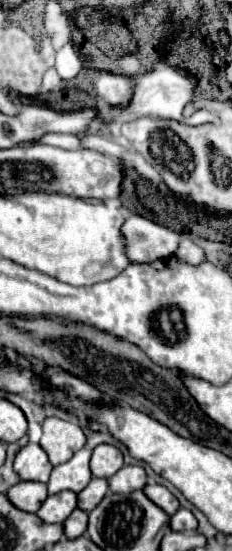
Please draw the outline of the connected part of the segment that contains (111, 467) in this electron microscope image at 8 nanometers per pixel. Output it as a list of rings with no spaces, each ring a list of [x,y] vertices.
[[[99,444],[93,450],[91,472],[97,478],[111,478],[119,468],[123,468],[123,454],[111,444]]]

